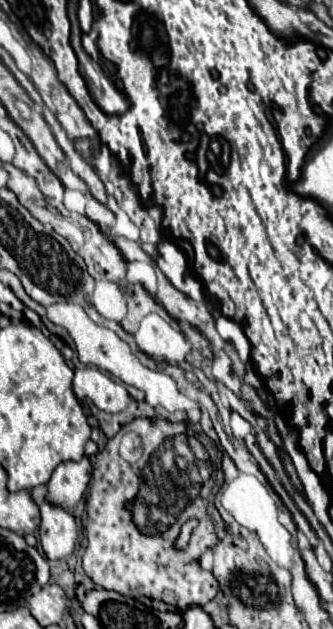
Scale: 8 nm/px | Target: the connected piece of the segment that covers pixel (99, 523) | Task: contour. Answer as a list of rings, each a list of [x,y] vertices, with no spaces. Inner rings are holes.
[[[137,418],[123,426],[105,446],[103,452],[99,452],[95,458],[93,458],[93,482],[89,486],[89,496],[87,496],[87,550],[83,554],[83,570],[85,574],[101,588],[105,590],[115,590],[123,596],[131,596],[155,610],[169,610],[169,612],[185,612],[187,608],[191,606],[205,606],[207,602],[211,602],[215,598],[215,594],[219,592],[219,584],[217,580],[213,578],[211,572],[203,570],[201,564],[199,564],[199,558],[205,554],[205,550],[209,546],[215,546],[223,536],[225,536],[225,528],[223,528],[223,520],[221,516],[217,514],[215,506],[213,506],[213,494],[209,488],[205,488],[199,498],[195,502],[189,504],[189,508],[185,508],[185,512],[181,514],[178,520],[163,534],[159,536],[145,536],[141,534],[133,520],[131,520],[131,512],[125,508],[127,502],[131,502],[137,494],[137,488],[141,484],[141,478],[139,478],[139,472],[141,468],[148,463],[151,452],[159,448],[159,444],[164,441],[164,438],[176,436],[182,433],[186,433],[187,426],[185,423],[172,423],[160,418]],[[187,520],[199,520],[199,526],[191,532],[191,540],[187,544],[187,548],[179,550],[175,548],[175,540],[179,538],[179,530],[181,526],[187,522]]]

